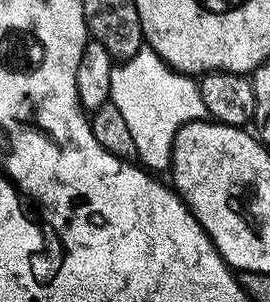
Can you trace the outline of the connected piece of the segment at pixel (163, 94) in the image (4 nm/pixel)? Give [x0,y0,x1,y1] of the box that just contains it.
[110,45,208,173]

